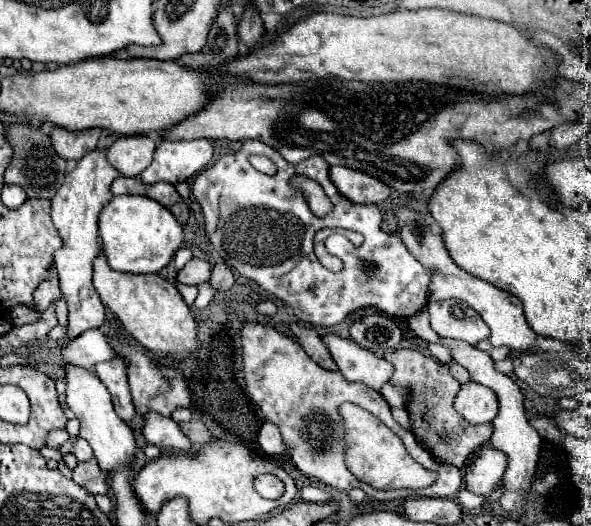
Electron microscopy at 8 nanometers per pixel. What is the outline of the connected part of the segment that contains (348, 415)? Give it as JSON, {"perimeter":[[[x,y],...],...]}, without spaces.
{"perimeter":[[[340,405],[340,417],[344,421],[344,441],[346,441],[346,465],[364,483],[376,489],[420,489],[428,487],[437,479],[437,473],[418,465],[400,439],[374,415],[358,405]]]}

